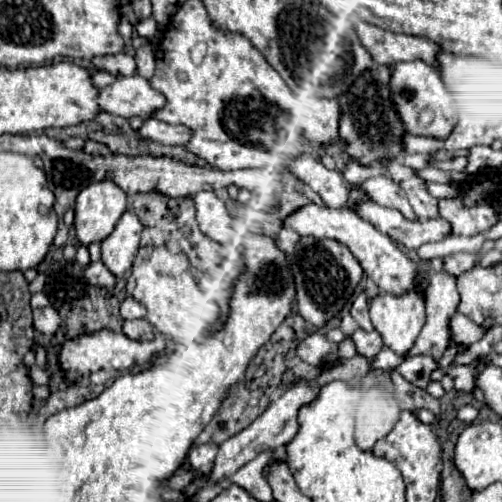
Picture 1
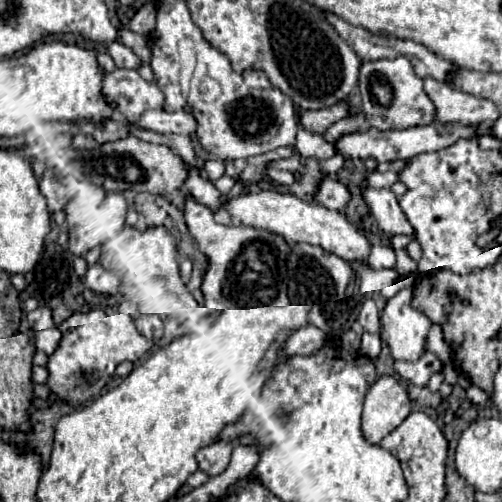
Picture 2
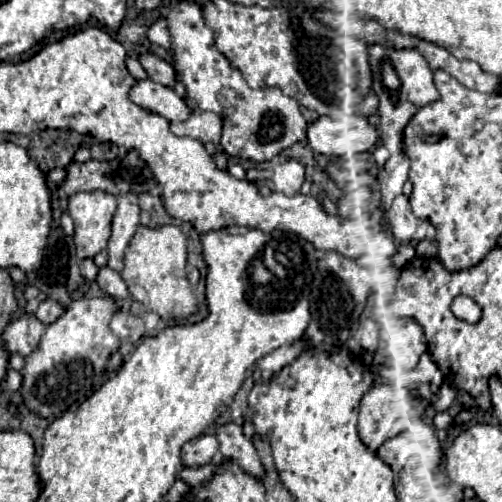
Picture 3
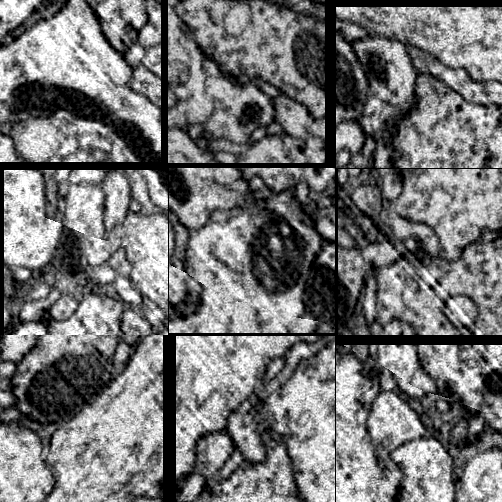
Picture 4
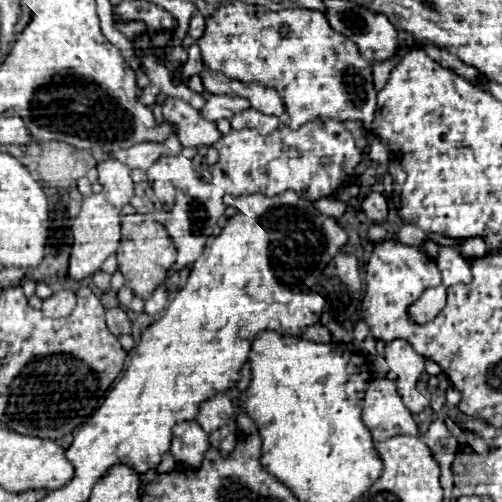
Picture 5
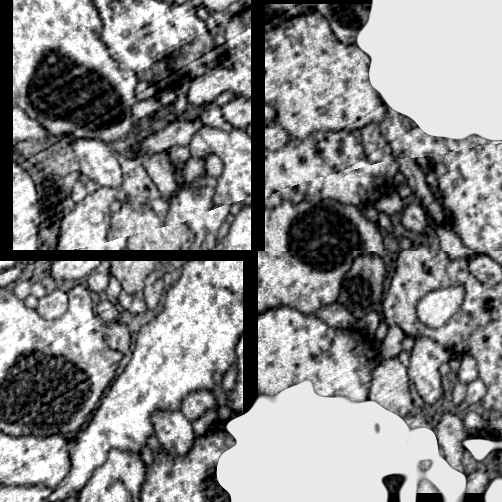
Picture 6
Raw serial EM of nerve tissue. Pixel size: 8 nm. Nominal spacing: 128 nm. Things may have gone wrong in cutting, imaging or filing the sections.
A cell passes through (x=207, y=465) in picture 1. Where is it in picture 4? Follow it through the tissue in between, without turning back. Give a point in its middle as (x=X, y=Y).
(x=212, y=451)

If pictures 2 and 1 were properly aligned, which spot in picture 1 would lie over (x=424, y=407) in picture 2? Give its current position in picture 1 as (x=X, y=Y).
(x=419, y=410)

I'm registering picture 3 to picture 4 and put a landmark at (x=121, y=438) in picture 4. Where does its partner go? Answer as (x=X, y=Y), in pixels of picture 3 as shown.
(x=118, y=439)

